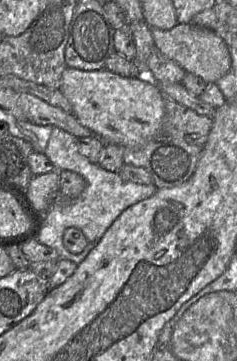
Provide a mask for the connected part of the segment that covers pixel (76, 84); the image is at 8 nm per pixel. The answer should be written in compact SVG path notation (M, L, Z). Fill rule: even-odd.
M66 67L60 90L73 108L79 123L106 143L140 148L161 133L166 98L158 85L146 76L128 78L107 68L86 71Z

